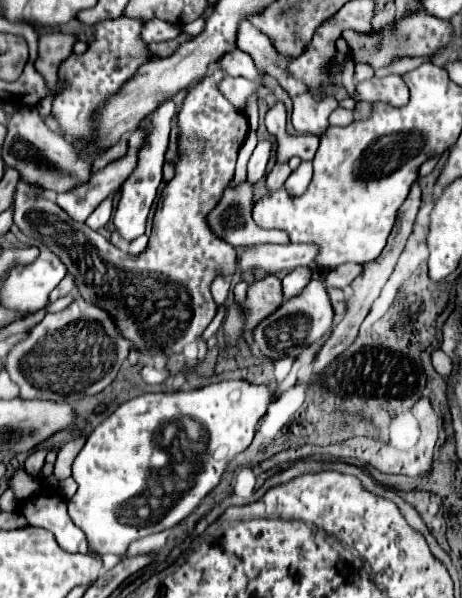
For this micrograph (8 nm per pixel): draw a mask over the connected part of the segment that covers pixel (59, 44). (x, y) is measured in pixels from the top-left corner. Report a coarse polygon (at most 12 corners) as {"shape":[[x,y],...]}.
{"shape":[[63,32],[39,36],[35,68],[55,86],[57,66],[77,38]]}

